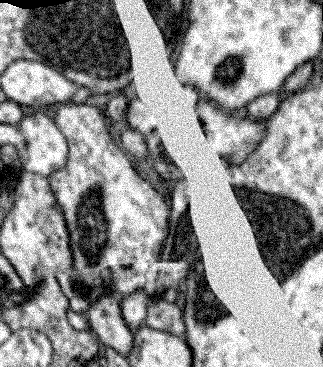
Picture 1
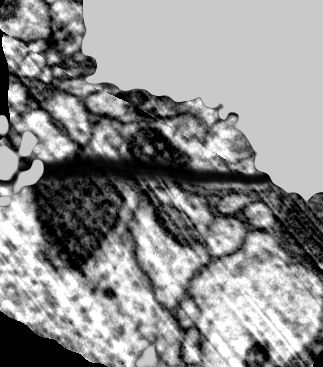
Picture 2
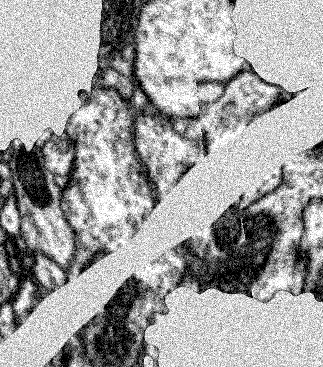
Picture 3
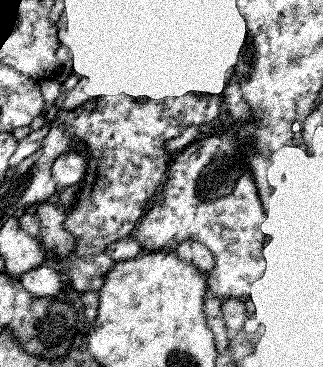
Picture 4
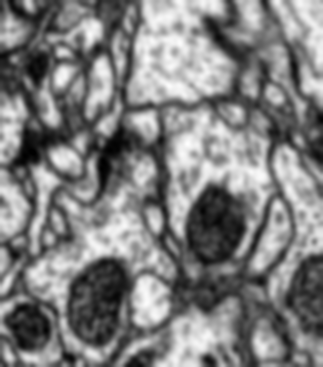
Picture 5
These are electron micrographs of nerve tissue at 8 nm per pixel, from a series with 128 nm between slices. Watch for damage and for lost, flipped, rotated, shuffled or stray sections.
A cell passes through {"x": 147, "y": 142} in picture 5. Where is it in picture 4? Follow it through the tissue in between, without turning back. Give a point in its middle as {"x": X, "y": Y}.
{"x": 129, "y": 248}

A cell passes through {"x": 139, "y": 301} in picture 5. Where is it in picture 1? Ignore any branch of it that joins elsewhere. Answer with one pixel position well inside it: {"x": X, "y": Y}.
{"x": 160, "y": 359}

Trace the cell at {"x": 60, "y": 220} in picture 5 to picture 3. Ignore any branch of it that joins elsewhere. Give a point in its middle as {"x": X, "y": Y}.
{"x": 51, "y": 276}

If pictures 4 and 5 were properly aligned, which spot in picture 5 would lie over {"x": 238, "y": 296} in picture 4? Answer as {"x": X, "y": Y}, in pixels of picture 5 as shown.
{"x": 275, "y": 112}

